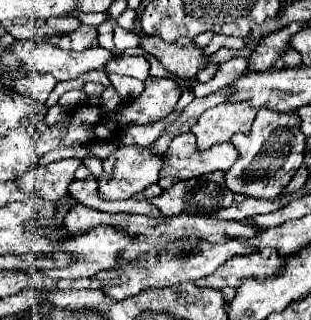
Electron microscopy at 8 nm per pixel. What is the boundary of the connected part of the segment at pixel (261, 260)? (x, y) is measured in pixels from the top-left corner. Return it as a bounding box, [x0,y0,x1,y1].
[196,247,278,289]

